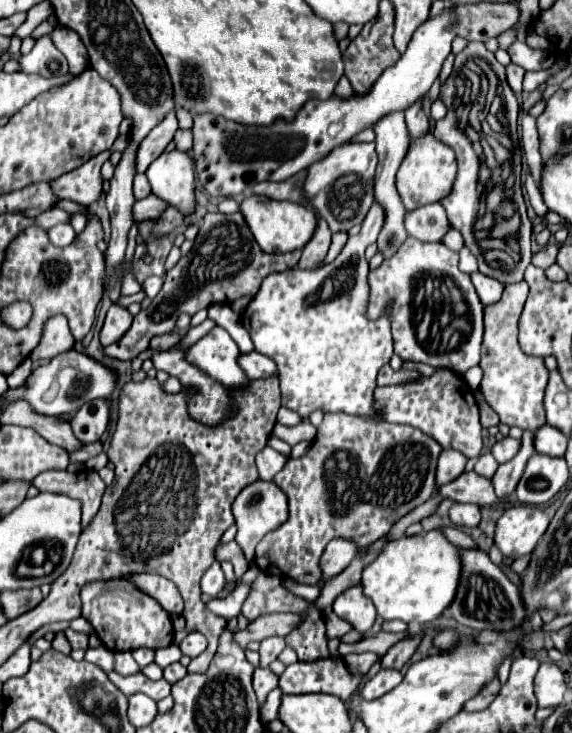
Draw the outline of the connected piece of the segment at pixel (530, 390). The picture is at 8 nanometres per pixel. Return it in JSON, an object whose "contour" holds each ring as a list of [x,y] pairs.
{"contour":[[[518,282],[506,286],[502,298],[496,304],[484,308],[484,342],[482,342],[482,360],[480,360],[484,378],[480,388],[484,392],[486,402],[500,416],[500,422],[508,426],[518,426],[522,430],[536,430],[542,424],[546,424],[542,400],[548,382],[548,370],[544,366],[544,360],[526,356],[516,342],[516,326],[526,296],[528,296],[528,284]]]}

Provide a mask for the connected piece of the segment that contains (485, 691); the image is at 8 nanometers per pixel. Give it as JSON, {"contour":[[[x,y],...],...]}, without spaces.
{"contour":[[[496,676],[494,680],[490,680],[488,684],[484,684],[484,686],[482,686],[482,690],[480,690],[472,700],[468,700],[464,708],[472,710],[472,712],[488,708],[488,706],[490,706],[490,702],[496,698],[498,690],[500,690],[500,680],[498,680],[498,676]]]}

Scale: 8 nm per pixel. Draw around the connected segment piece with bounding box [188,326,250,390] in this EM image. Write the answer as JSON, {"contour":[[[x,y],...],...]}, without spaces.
{"contour":[[[216,326],[210,334],[188,348],[188,362],[196,364],[208,376],[218,380],[228,390],[248,390],[248,376],[238,364],[240,350],[230,334]]]}

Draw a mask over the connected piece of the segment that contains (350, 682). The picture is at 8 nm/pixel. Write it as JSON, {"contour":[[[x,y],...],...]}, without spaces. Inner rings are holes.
{"contour":[[[344,658],[296,662],[280,676],[280,690],[284,694],[324,692],[346,702],[358,690],[362,678],[362,674],[352,674],[348,670]]]}

